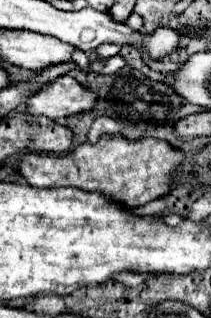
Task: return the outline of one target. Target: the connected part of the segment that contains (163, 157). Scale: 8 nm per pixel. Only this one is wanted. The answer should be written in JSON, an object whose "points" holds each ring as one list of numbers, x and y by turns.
{"points":[[102,135,94,145,82,143,64,155,26,153,18,163,18,173,32,187,76,187,82,191,100,191,108,199,124,201,124,207,140,207,170,191,170,173,184,155,166,141,140,139,128,141,122,135]]}

